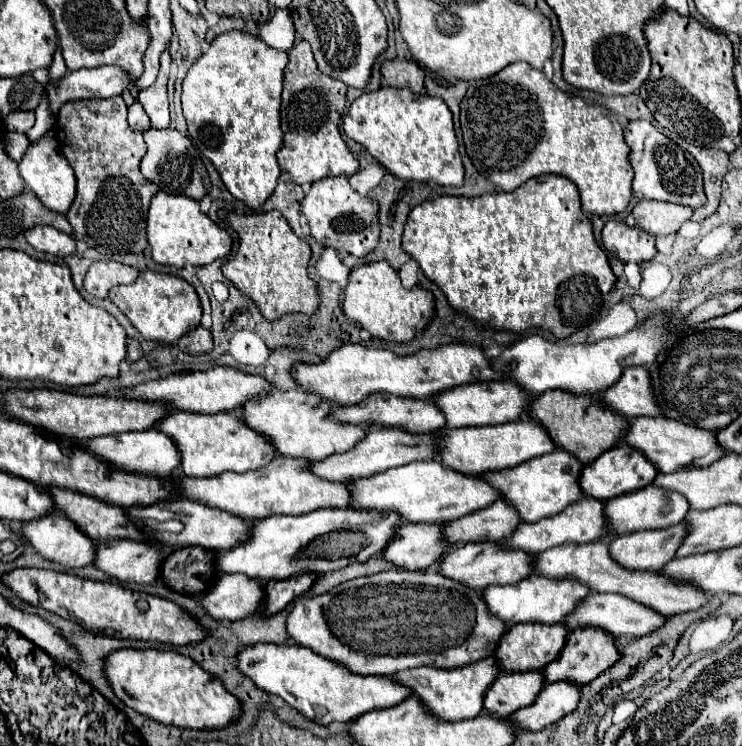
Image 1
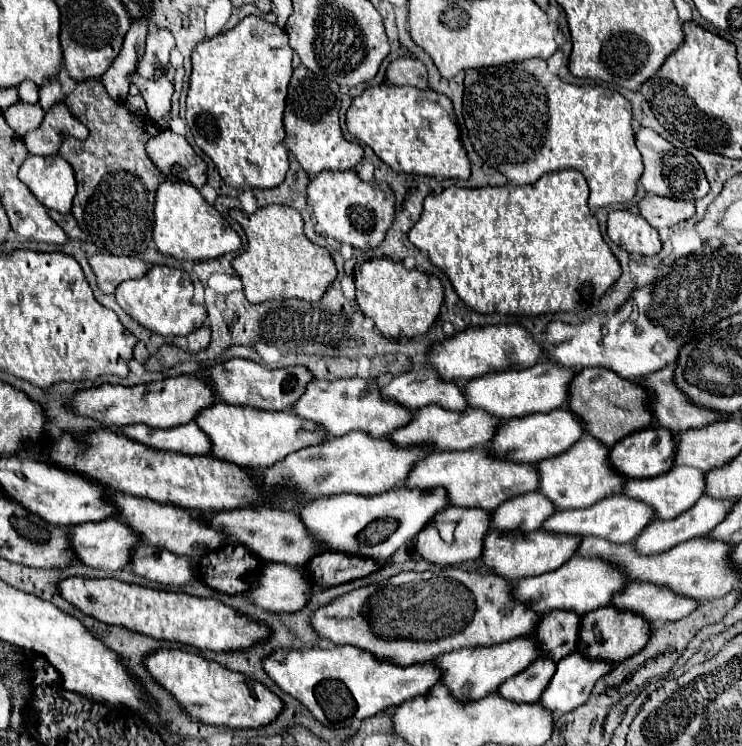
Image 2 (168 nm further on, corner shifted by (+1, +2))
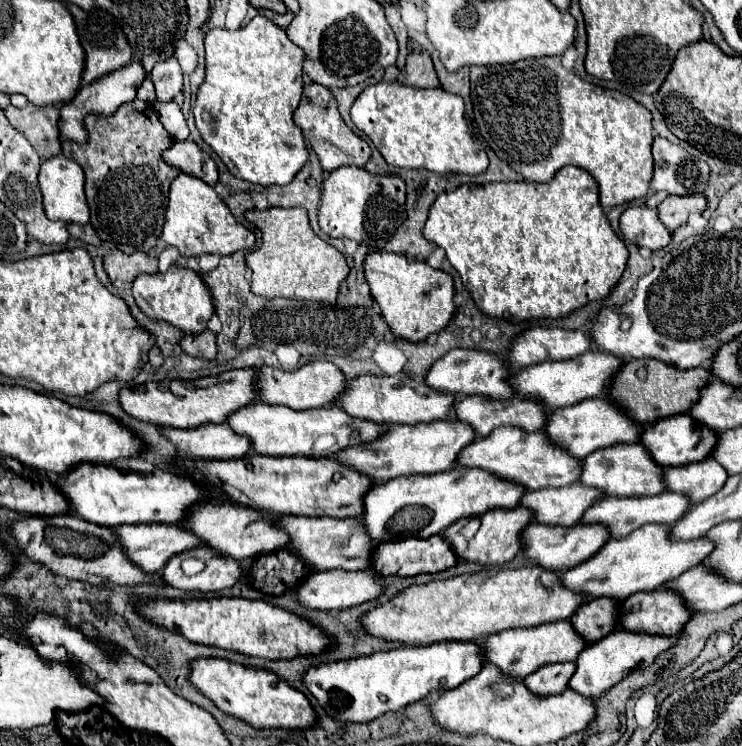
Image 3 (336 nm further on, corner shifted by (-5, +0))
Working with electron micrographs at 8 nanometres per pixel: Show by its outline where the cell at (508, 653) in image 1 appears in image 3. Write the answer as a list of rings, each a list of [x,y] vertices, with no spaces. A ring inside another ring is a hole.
[[[603,598],[587,600],[581,608],[577,608],[569,620],[585,644],[593,644],[617,628],[617,604],[619,602],[615,600]]]

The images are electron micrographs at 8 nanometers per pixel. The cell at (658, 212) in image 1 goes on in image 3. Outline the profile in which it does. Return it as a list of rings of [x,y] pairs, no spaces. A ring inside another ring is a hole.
[[[695,194],[695,196],[667,196],[659,206],[657,206],[657,214],[659,220],[665,224],[665,228],[669,232],[673,232],[675,228],[683,226],[687,222],[687,216],[691,212],[703,212],[707,206],[707,200],[703,194]]]

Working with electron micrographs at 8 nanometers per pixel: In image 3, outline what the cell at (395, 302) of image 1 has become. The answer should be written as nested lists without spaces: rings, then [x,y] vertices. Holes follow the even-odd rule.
[[[373,252],[363,262],[365,278],[371,288],[371,296],[381,308],[381,316],[389,324],[391,332],[397,338],[421,342],[427,336],[441,332],[453,316],[453,278],[437,268],[431,268],[427,262],[409,260],[403,254]]]

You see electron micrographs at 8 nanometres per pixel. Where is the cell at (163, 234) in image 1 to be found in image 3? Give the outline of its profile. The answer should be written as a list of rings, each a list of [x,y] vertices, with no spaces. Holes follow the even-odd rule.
[[[183,172],[171,182],[169,206],[165,212],[161,238],[165,240],[165,244],[175,246],[187,258],[201,254],[229,256],[237,250],[247,250],[255,244],[255,234],[233,218],[231,210],[217,196],[217,192],[211,186],[207,186],[203,180]]]

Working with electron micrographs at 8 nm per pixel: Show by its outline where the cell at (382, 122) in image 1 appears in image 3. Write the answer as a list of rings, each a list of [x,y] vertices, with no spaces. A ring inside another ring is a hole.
[[[379,82],[369,88],[365,88],[355,104],[351,106],[351,120],[353,124],[375,144],[375,148],[381,152],[385,162],[389,166],[397,168],[415,168],[415,170],[431,170],[435,174],[483,174],[489,166],[487,154],[481,146],[475,144],[475,140],[469,134],[469,128],[465,126],[465,106],[463,98],[445,92],[443,88],[411,88],[401,82]]]

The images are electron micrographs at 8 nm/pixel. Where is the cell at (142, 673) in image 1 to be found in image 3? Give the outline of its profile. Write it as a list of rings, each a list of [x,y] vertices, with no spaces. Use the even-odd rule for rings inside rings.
[[[197,658],[189,668],[189,682],[203,696],[207,696],[221,712],[247,722],[253,728],[309,728],[315,722],[315,712],[309,700],[277,678],[273,672],[261,668],[247,668],[219,658]]]

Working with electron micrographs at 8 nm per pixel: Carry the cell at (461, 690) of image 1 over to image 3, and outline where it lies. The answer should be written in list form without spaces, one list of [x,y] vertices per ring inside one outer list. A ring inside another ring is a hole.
[[[559,620],[559,622],[549,622],[539,628],[519,628],[519,630],[505,630],[495,636],[489,636],[487,640],[481,642],[481,654],[485,664],[495,664],[503,676],[513,678],[513,680],[523,680],[537,668],[545,664],[555,664],[555,662],[575,662],[577,654],[585,648],[583,638],[577,636],[569,620]]]

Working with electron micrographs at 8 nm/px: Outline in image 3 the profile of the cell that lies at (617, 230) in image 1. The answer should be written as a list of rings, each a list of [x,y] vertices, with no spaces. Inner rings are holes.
[[[633,206],[621,214],[623,236],[639,248],[661,250],[671,242],[671,232],[661,224],[657,210]]]

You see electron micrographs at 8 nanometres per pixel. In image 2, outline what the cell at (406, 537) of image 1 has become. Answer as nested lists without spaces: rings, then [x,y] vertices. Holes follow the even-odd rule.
[[[449,506],[445,510],[441,510],[427,526],[425,530],[421,530],[421,534],[417,534],[417,538],[413,540],[415,544],[415,554],[429,560],[429,562],[435,562],[435,564],[443,564],[443,566],[453,566],[453,564],[463,564],[463,562],[469,562],[469,560],[477,560],[481,558],[483,554],[483,538],[487,536],[487,532],[491,530],[491,512],[485,512],[485,510],[461,510],[459,506]],[[439,522],[455,522],[457,528],[455,528],[455,542],[453,544],[447,544],[441,540],[439,536],[439,530],[437,530],[437,524]]]

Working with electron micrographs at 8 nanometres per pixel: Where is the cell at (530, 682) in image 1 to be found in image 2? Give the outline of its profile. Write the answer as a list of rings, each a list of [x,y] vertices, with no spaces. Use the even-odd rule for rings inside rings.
[[[539,658],[527,670],[503,682],[497,692],[509,700],[533,704],[545,692],[555,670],[557,670],[557,664],[551,658]]]

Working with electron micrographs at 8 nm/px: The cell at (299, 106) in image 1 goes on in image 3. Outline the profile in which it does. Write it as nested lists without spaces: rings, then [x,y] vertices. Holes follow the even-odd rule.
[[[311,82],[305,86],[301,102],[299,102],[297,110],[293,112],[293,120],[301,128],[305,140],[315,150],[325,172],[331,172],[339,166],[365,166],[365,162],[371,158],[371,148],[369,148],[367,140],[359,138],[357,134],[353,134],[347,128],[347,124],[339,116],[337,100],[335,100],[333,92],[321,84]]]

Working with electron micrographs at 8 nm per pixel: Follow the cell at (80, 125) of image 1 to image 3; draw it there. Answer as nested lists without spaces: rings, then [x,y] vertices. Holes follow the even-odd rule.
[[[139,100],[121,104],[111,116],[87,114],[85,128],[89,130],[89,140],[85,144],[63,142],[63,156],[75,160],[85,172],[91,226],[103,246],[117,248],[125,254],[147,254],[161,236],[169,186],[179,174],[177,168],[165,164],[161,158],[161,152],[173,140],[161,126],[153,106]]]

